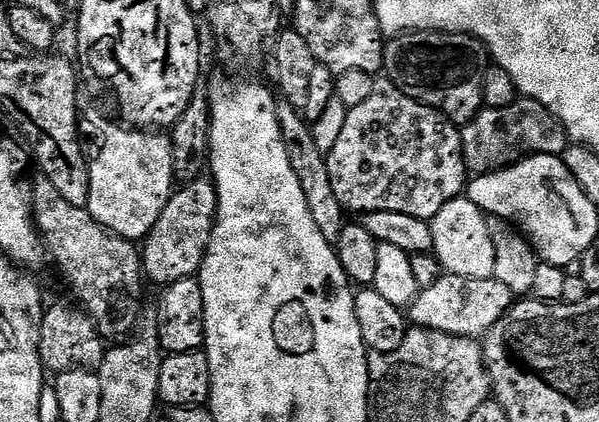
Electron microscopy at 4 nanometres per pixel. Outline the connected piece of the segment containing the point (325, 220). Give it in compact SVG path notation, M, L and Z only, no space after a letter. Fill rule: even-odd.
M285 100L278 102L277 121L281 127L281 137L285 142L285 152L291 161L291 169L295 169L295 177L299 179L303 197L307 199L307 209L311 209L311 217L315 221L315 225L319 225L319 233L323 233L323 237L327 240L336 241L346 226L347 215L342 211L339 201L335 197L335 191L331 189L328 162L313 146L310 124Z

